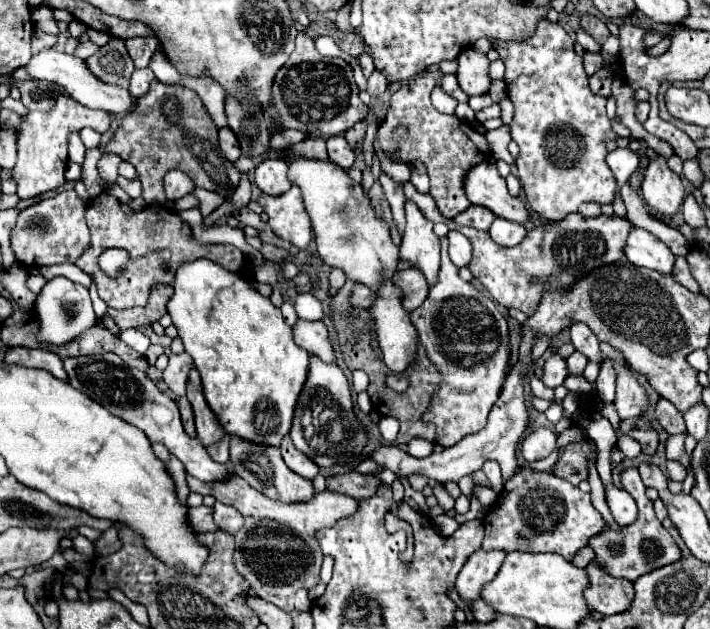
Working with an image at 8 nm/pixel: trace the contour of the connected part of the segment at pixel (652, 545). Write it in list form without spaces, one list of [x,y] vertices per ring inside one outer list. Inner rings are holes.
[[[629,466],[621,472],[621,484],[623,484],[623,490],[627,490],[635,498],[635,502],[639,506],[639,518],[631,526],[623,528],[621,534],[617,534],[617,532],[609,534],[609,530],[605,530],[605,532],[593,536],[589,540],[589,546],[595,550],[595,556],[597,556],[599,564],[605,566],[609,574],[613,574],[617,578],[621,576],[621,578],[627,578],[627,580],[635,582],[641,574],[647,574],[655,568],[661,568],[665,564],[671,564],[671,562],[679,560],[681,550],[677,548],[671,534],[663,528],[663,524],[655,518],[653,502],[645,496],[645,484],[643,484],[643,480],[639,476],[639,470],[635,466]],[[615,544],[621,546],[619,552],[611,550],[611,546],[615,546]]]

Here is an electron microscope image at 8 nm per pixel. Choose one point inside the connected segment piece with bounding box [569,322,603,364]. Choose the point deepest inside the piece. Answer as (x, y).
(584, 340)

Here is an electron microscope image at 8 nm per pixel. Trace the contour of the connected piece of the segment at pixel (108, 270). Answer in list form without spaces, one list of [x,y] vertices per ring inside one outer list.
[[[107,248],[99,254],[99,268],[111,278],[119,278],[121,268],[127,262],[129,262],[129,254],[123,248]]]

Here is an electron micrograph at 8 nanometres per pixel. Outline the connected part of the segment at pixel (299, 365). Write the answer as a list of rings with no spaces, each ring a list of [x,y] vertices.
[[[197,258],[193,262],[183,262],[177,268],[167,312],[185,344],[185,352],[193,358],[195,368],[201,374],[205,400],[217,414],[225,432],[253,442],[279,446],[283,434],[291,428],[295,402],[303,388],[303,378],[307,378],[309,362],[309,352],[295,344],[291,326],[285,324],[281,310],[273,306],[267,296],[253,290],[241,274],[225,270],[213,260]]]

